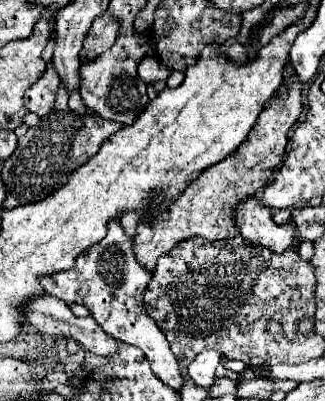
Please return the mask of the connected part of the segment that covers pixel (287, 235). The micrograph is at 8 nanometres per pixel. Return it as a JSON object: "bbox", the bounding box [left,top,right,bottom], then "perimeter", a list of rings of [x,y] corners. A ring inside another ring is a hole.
{"bbox":[235,198,295,254],"perimeter":[[[255,198],[245,200],[237,214],[235,222],[239,224],[239,232],[251,244],[265,246],[277,254],[295,248],[295,228],[291,224],[275,224],[269,208]]]}

